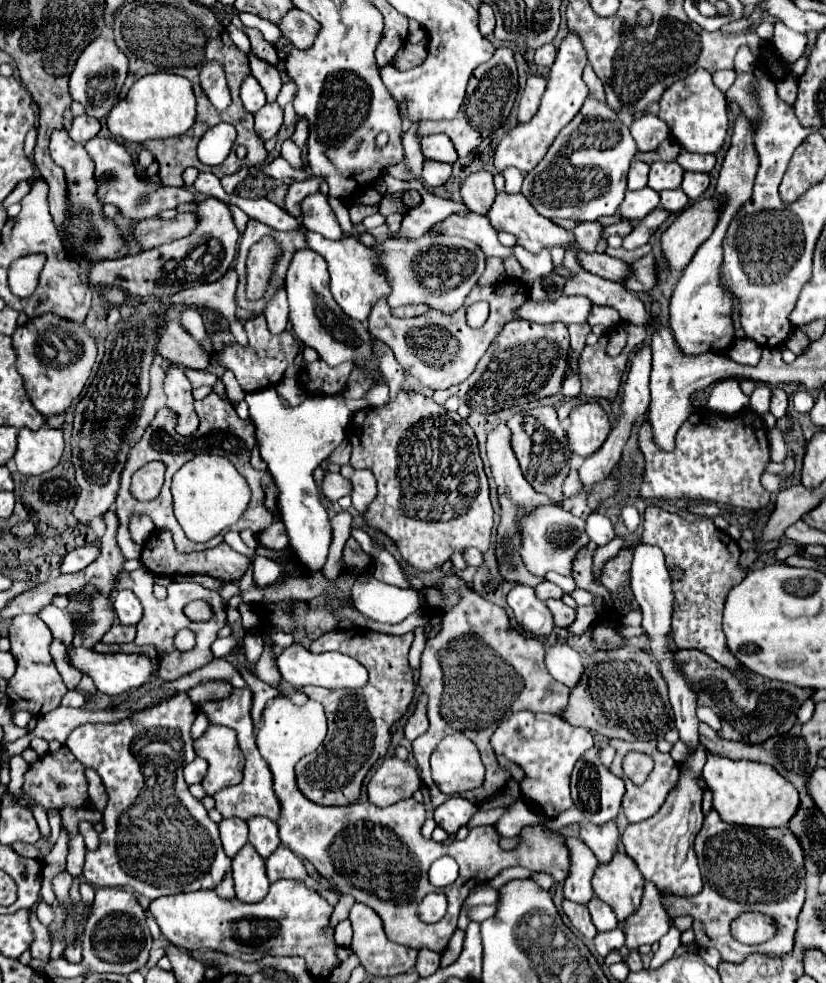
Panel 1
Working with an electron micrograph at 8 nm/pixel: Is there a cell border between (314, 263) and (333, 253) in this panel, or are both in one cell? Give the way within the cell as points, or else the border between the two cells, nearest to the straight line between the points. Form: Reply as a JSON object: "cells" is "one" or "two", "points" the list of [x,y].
{"cells":"two","points":[[307,247],[318,252],[328,263],[330,292],[334,300],[339,304],[339,307],[350,318],[366,322]]}

